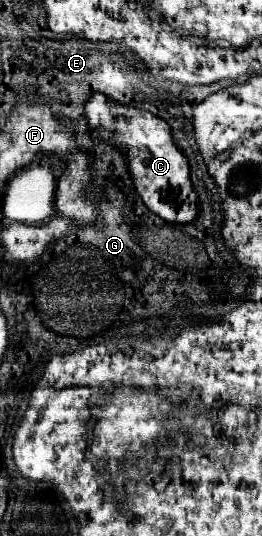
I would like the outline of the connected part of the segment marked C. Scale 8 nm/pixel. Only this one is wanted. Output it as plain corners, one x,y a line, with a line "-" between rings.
94,94
88,100
84,114
88,116
88,122
94,128
94,136
112,140
114,146
120,146
128,152
134,186
142,196
144,204
154,214
158,214
166,222
178,224
190,224
198,220
200,206
198,194
190,182
188,158
174,142
172,128
162,118
144,110
126,108
116,102
110,102
104,94

